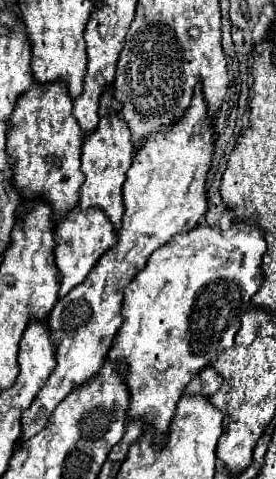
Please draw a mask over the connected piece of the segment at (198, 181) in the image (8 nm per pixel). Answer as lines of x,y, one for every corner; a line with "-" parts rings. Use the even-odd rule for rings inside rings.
196,87
186,113
174,125
164,125
160,131
146,135
144,143
136,149
132,167
122,185
124,215
116,245
100,257
98,265
90,271
90,277
86,277
74,293
60,299
50,311
48,323
52,327
52,339
58,343
56,369
32,401
30,409
22,413
22,439
38,433
70,389
84,383
90,375
96,375
104,365
108,349
122,325
122,291
136,273
144,269
150,253
166,245
174,235
198,227
200,219
206,215
206,179
214,155
212,139
214,121
208,117
202,87

